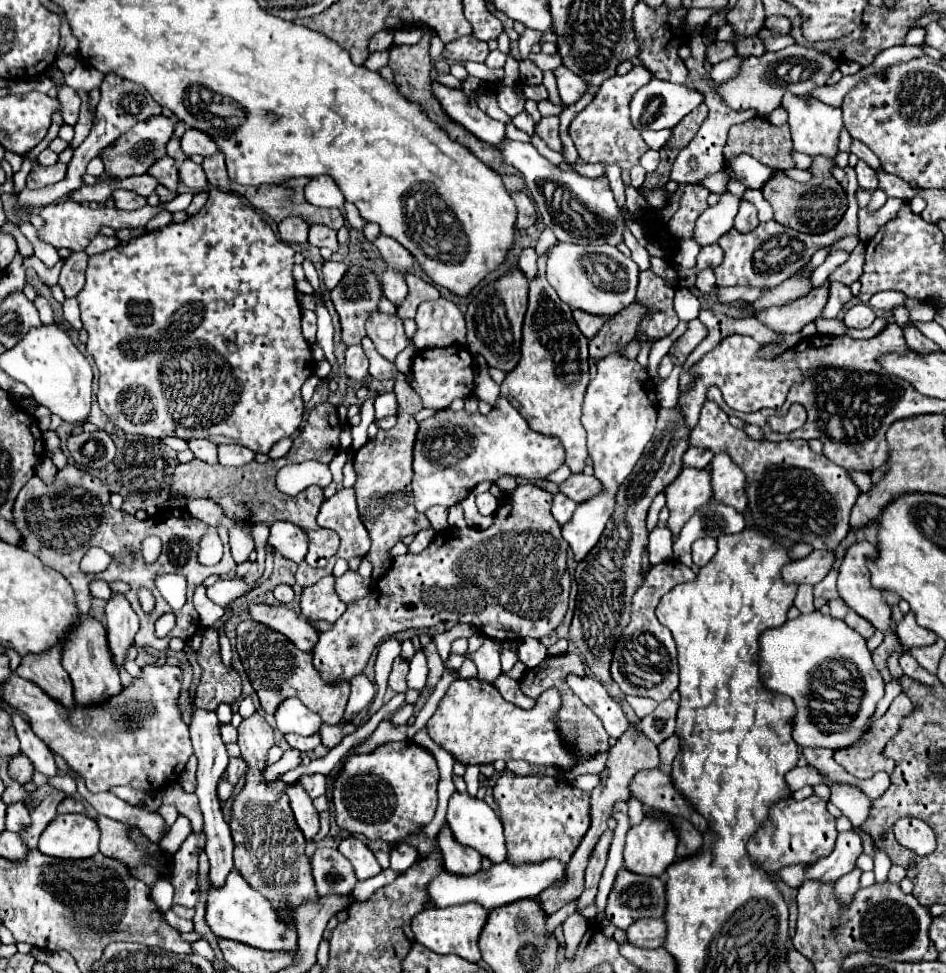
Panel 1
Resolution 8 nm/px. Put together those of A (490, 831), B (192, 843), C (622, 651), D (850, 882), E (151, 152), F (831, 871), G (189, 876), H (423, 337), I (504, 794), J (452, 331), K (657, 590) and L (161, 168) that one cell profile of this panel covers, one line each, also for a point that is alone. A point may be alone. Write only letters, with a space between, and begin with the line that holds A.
A
B G
C K
D
E
F
H J
I
L

